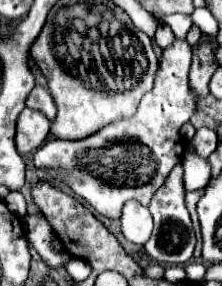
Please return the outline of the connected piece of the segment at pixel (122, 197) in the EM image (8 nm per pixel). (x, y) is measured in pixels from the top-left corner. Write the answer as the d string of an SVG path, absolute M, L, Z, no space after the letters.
M175 38L173 44L163 50L155 86L141 98L135 116L113 120L109 126L81 140L45 142L35 152L35 166L47 170L53 178L63 180L105 218L119 220L121 210L129 200L149 206L151 196L161 188L171 168L185 156L185 142L179 138L179 128L189 122L197 104L187 84L189 64L189 42Z

